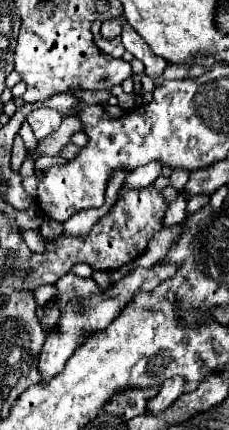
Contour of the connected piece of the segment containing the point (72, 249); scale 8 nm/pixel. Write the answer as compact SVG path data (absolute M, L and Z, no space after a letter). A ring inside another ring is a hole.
M153 185L143 189L121 189L113 209L91 229L87 237L67 237L61 235L53 241L47 241L47 253L31 255L31 271L27 271L27 287L35 289L39 285L55 285L63 275L71 271L77 263L87 263L95 271L115 271L127 263L133 263L139 255L145 253L149 239L163 227L163 215L167 211L167 201L161 191Z

